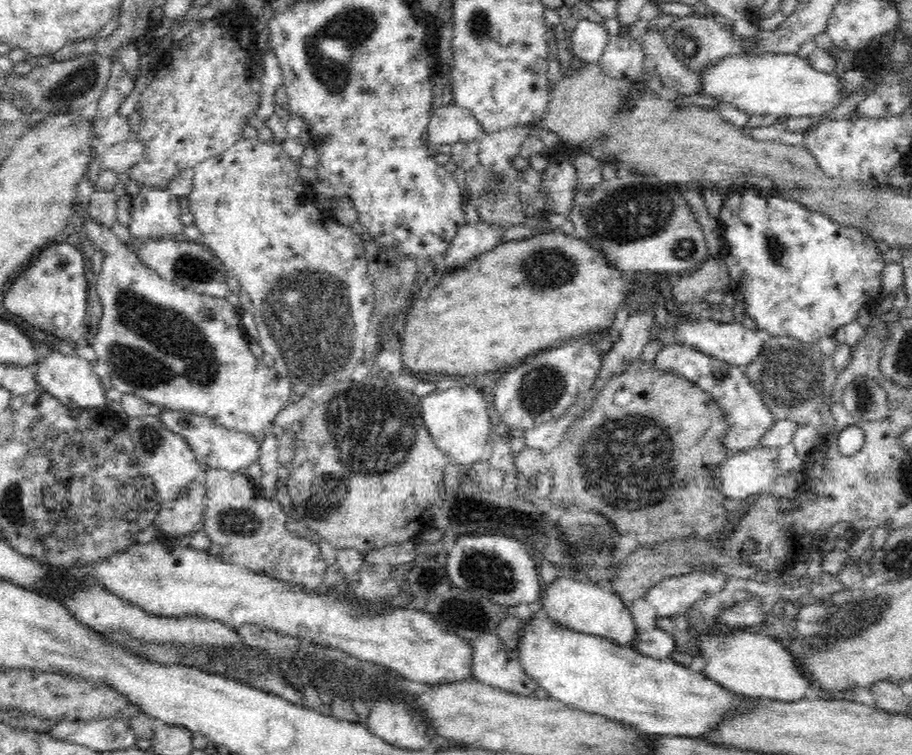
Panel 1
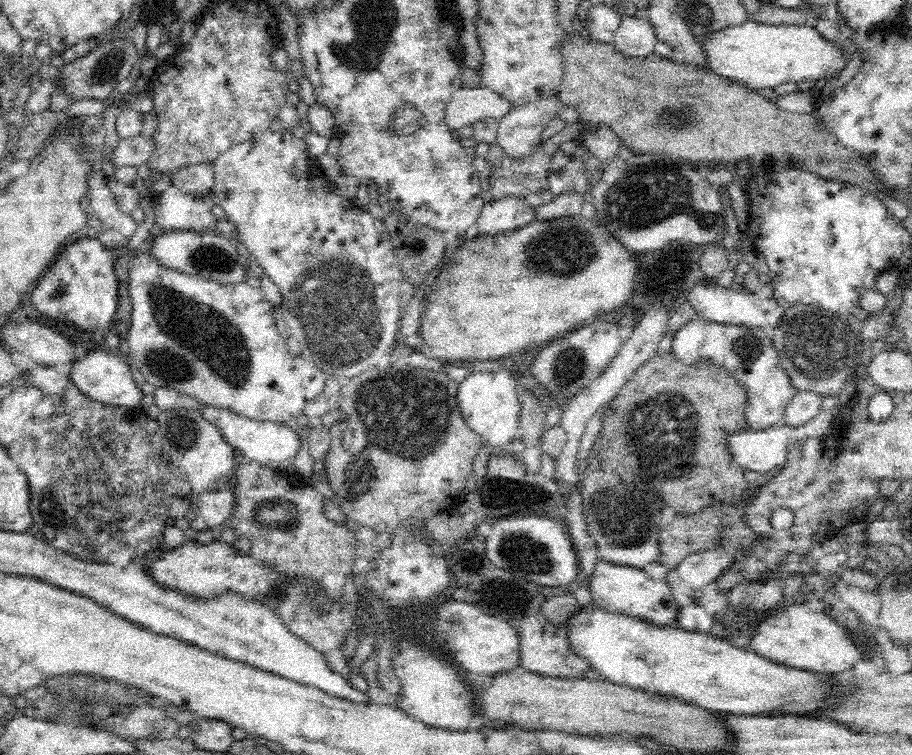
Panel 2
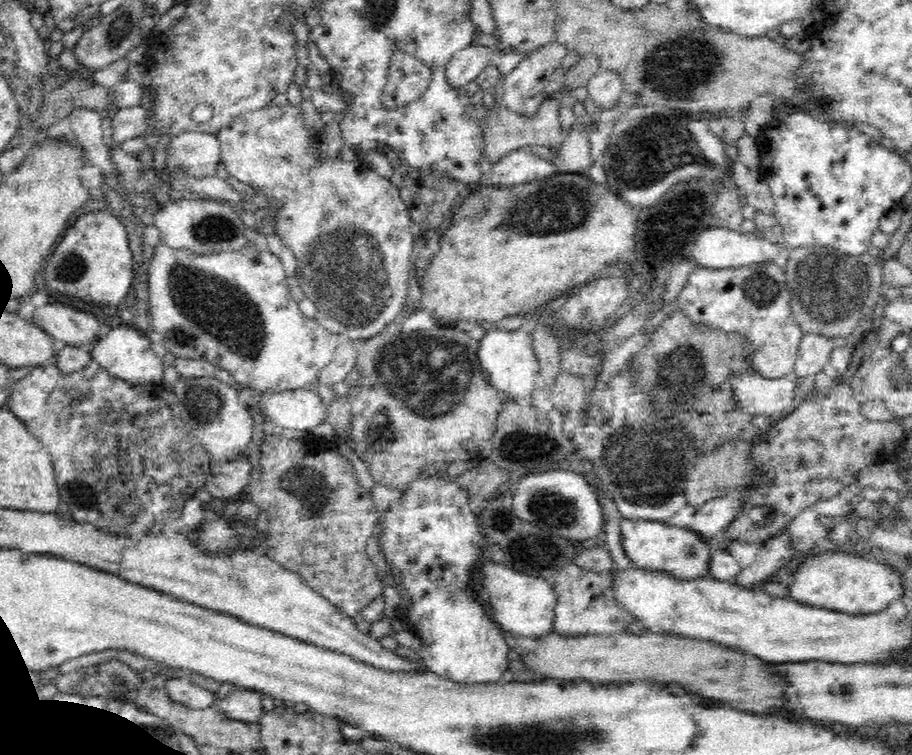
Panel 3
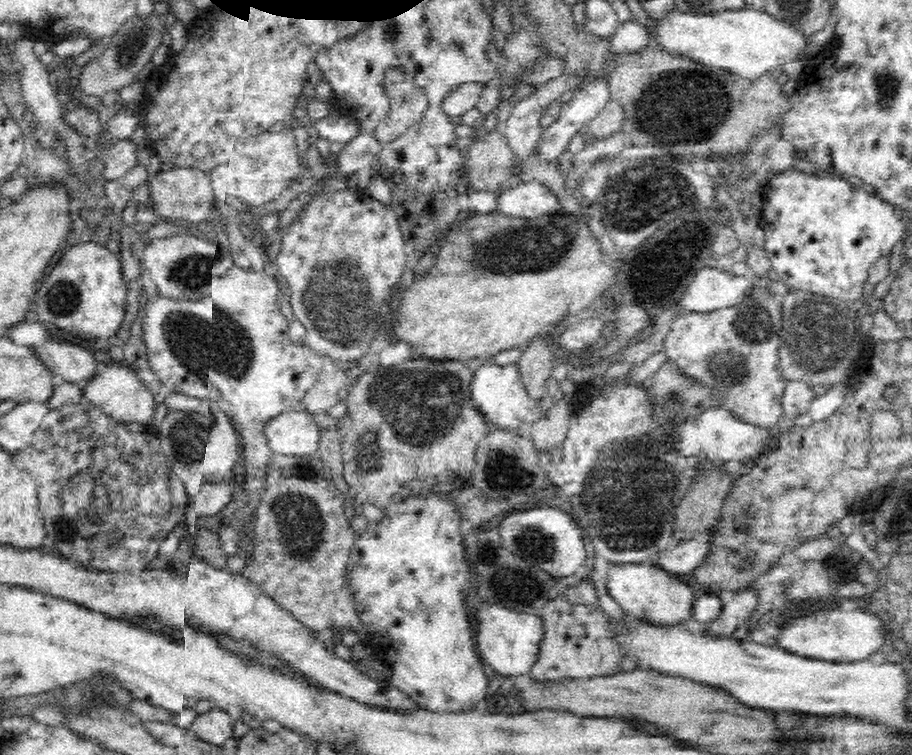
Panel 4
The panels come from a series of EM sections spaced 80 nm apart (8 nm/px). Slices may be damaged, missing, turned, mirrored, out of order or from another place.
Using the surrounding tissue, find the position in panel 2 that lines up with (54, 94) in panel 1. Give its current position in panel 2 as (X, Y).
(71, 92)

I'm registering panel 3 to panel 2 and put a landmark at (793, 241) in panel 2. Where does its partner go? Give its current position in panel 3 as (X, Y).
(800, 185)

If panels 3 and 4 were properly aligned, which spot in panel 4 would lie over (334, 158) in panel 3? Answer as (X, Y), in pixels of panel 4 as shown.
(330, 184)

